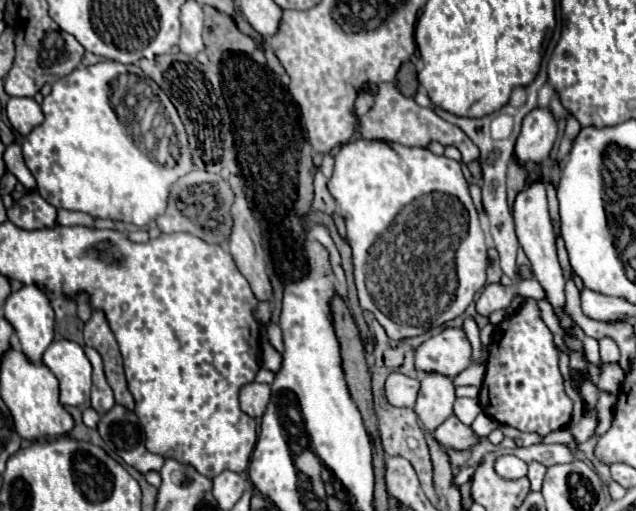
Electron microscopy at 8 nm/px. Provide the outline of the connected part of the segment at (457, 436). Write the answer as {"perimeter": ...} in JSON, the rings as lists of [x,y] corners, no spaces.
{"perimeter":[[[454,414],[448,416],[436,430],[434,430],[434,438],[444,446],[444,448],[454,448],[454,450],[464,450],[464,448],[472,448],[478,442],[478,436],[468,430],[468,426],[464,426]]]}

